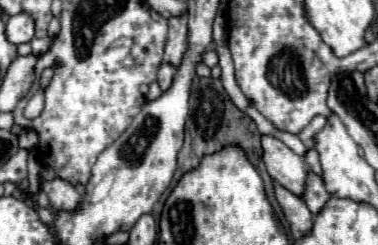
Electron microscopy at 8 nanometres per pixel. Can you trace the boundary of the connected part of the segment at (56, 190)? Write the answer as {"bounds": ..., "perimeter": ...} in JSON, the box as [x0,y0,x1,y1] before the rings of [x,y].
{"bounds":[41,179,81,211],"perimeter":[[[53,179],[53,181],[43,181],[41,189],[49,195],[49,201],[53,205],[55,211],[65,209],[65,211],[73,211],[79,207],[81,195],[75,191],[75,187],[63,179]]]}

